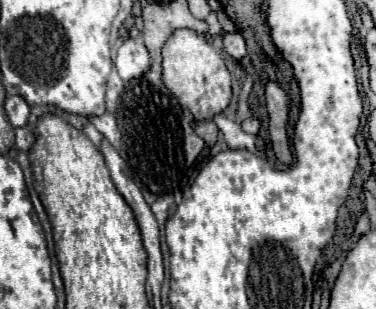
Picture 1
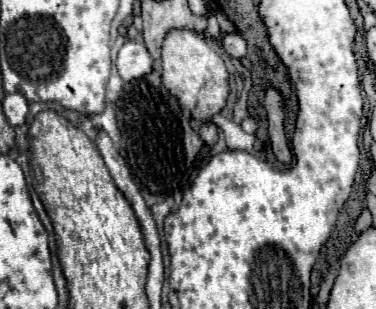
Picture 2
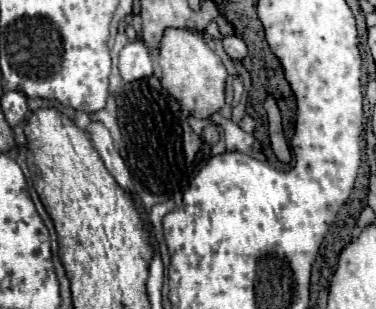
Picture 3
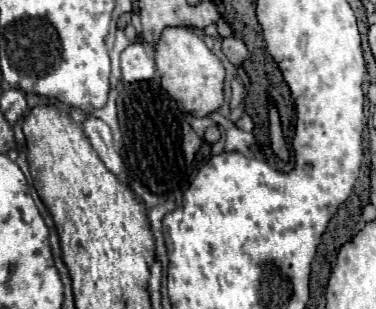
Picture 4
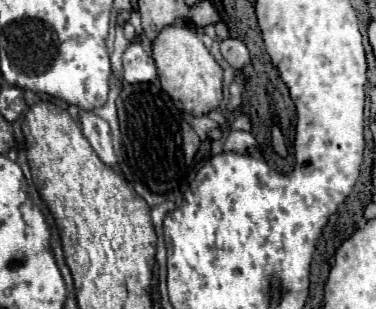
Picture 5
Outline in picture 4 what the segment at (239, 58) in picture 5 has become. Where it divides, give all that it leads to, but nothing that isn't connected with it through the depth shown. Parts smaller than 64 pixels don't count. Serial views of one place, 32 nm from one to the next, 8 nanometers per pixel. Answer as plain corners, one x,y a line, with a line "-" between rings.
232,36
222,40
222,52
234,66
242,66
242,62
248,58
246,44
240,38
232,38

